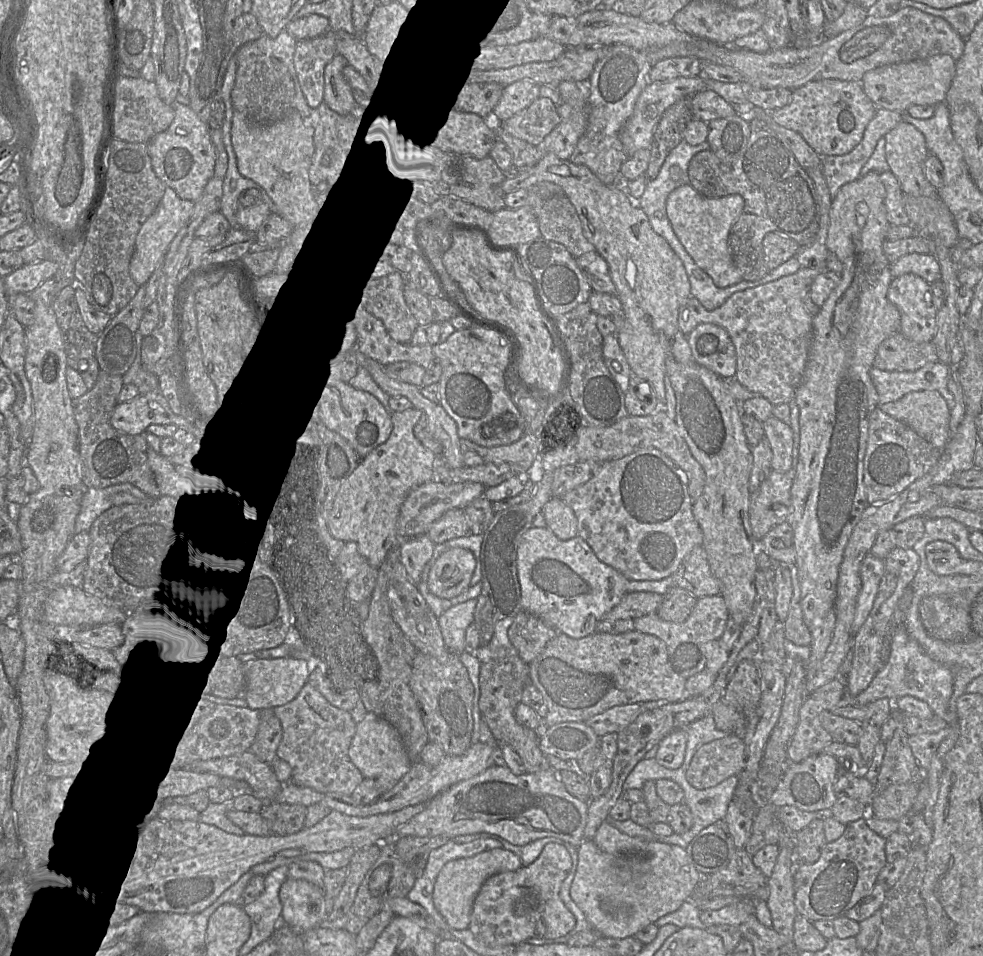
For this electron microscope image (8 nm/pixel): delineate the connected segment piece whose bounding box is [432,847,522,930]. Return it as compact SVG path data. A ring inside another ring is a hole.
M504 847L483 851L468 858L451 860L442 867L436 878L432 893L434 907L450 927L457 930L466 929L470 923L473 902L483 883L495 874L515 871L521 867L521 858Z

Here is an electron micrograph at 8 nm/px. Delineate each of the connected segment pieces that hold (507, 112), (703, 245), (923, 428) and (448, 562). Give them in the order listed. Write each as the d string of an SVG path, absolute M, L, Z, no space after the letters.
M519 80L502 87L501 95L488 118L502 122L540 97L539 84L530 80Z
M690 184L675 188L666 200L666 213L677 238L697 266L706 272L719 288L726 288L743 280L728 247L730 229L741 215L743 207L744 199L738 194L707 198Z
M936 390L909 392L897 401L878 405L878 408L911 427L940 451L950 440L950 410Z
M459 547L449 549L431 566L428 589L439 598L454 598L471 586L475 567L475 556L470 550Z

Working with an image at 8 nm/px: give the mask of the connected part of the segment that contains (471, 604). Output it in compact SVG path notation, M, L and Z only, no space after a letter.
M470 599L450 607L438 618L444 644L450 653L460 656L465 651L468 627L474 622L477 599Z

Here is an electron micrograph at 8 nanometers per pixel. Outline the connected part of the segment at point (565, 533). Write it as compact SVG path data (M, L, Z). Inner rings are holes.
M551 497L542 513L547 527L561 540L578 535L578 520L573 509L559 497Z

